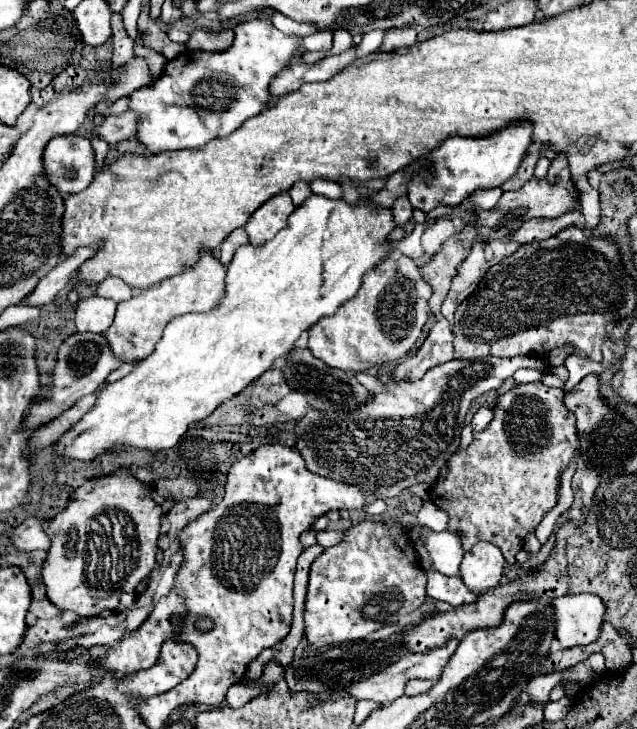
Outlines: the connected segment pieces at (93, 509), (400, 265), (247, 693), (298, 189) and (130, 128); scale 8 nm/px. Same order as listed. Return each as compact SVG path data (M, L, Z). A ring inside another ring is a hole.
M120 468L114 474L86 480L74 490L68 506L58 512L46 526L52 540L48 558L44 562L42 578L46 594L60 610L74 610L82 618L96 616L104 610L116 610L124 592L136 592L138 584L154 570L158 558L162 508L152 500L152 488L140 482L128 468Z
M392 254L384 258L384 262L376 266L376 270L366 274L360 294L356 294L356 298L352 298L348 306L342 306L332 318L324 318L324 322L316 322L316 326L312 326L308 348L324 364L340 370L350 370L350 372L364 372L384 362L404 360L416 348L422 328L428 322L430 296L432 296L432 286L428 286L428 282L422 278L420 266L404 254L398 256Z
M238 682L236 686L230 686L226 694L226 702L232 708L240 708L248 702L248 698L254 698L254 694L260 694L260 686L246 686L244 682Z
M296 182L296 184L288 190L288 194L292 196L294 206L300 206L300 202L304 202L304 196L308 196L308 194L312 194L312 192L310 192L310 186L308 186L306 182Z
M126 110L122 114L112 114L104 120L104 124L100 126L98 134L108 142L120 142L120 140L128 140L136 134L136 126L140 122L140 116L134 110Z

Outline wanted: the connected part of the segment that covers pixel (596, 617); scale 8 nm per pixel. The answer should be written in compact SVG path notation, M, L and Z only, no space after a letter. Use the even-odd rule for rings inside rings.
M568 594L556 598L556 638L562 646L584 646L602 632L606 604L596 594Z

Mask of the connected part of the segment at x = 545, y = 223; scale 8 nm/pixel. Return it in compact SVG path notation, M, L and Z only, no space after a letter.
M574 210L574 212L568 212L564 216L558 216L558 218L532 218L532 220L524 222L518 230L508 234L504 240L516 242L516 244L530 244L536 240L548 240L554 234L558 234L560 230L576 224L578 216L580 216L580 212Z

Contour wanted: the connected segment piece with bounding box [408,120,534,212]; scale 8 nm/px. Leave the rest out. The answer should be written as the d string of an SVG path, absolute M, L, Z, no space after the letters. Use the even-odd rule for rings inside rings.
M516 120L488 136L448 138L432 154L422 156L408 166L410 170L416 170L416 164L424 166L430 160L434 164L434 174L436 174L436 178L430 184L424 184L424 182L420 182L420 178L414 176L414 180L410 182L408 200L412 202L414 208L428 212L440 204L456 206L478 188L502 186L508 178L512 178L512 174L518 172L524 156L528 154L530 144L532 144L532 134L534 134L534 124L530 120Z

